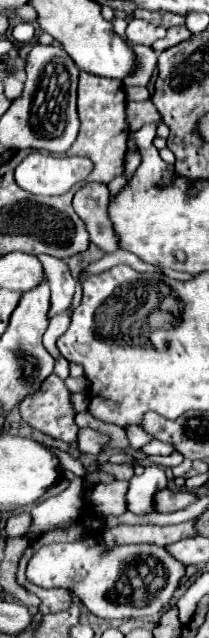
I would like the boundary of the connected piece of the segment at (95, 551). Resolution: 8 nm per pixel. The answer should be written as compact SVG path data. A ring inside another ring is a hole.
M86 540L82 544L46 544L34 552L28 562L26 578L42 588L68 588L74 590L82 604L98 618L122 620L122 618L142 618L160 612L172 598L178 588L180 578L184 576L184 564L174 560L166 548L160 546L124 546L124 548L106 548L106 544L96 540Z

